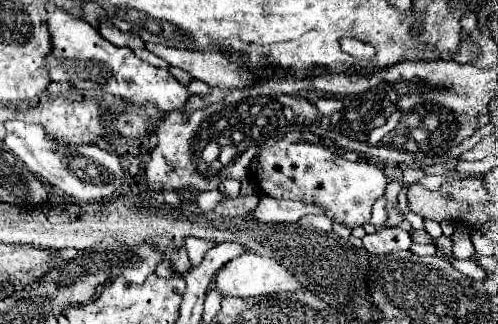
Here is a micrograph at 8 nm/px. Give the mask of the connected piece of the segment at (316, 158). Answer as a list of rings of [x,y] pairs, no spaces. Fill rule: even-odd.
[[[275,141],[269,149],[261,149],[251,161],[251,173],[269,197],[313,201],[325,207],[325,215],[349,227],[365,225],[371,217],[371,205],[385,193],[387,177],[377,165],[357,161],[351,163],[321,145]]]

